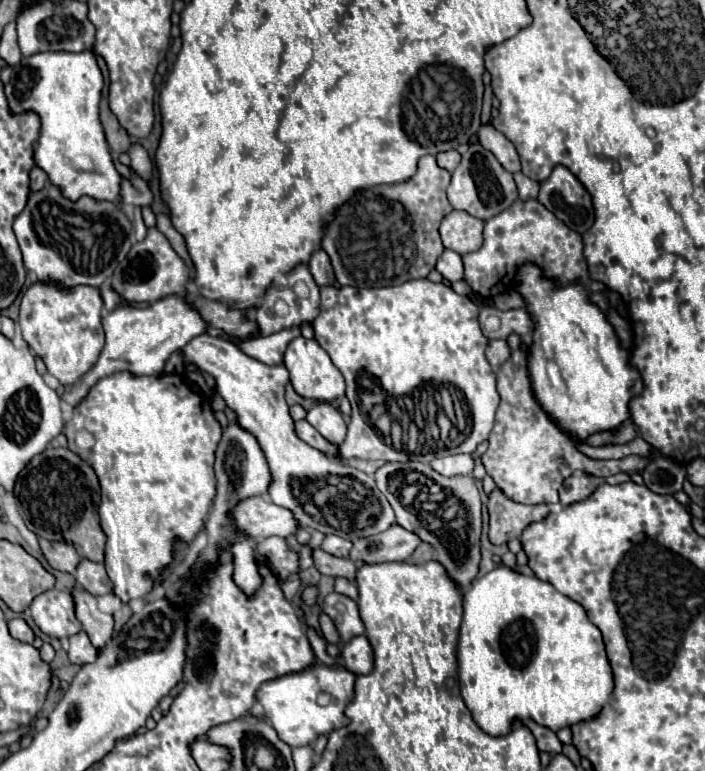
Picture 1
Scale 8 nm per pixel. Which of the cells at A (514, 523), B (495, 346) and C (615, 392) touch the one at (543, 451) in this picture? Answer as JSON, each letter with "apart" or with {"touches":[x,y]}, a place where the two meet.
{"A":{"touches":[520,502]},"B":{"touches":[505,361]},"C":{"touches":[540,404]}}

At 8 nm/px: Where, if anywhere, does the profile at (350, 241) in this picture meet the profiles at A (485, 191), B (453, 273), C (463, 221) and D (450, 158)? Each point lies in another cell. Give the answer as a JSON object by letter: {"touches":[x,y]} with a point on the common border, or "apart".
{"A":{"touches":[446,192]},"B":{"touches":[438,258]},"C":{"touches":[439,229]},"D":{"touches":[440,165]}}

